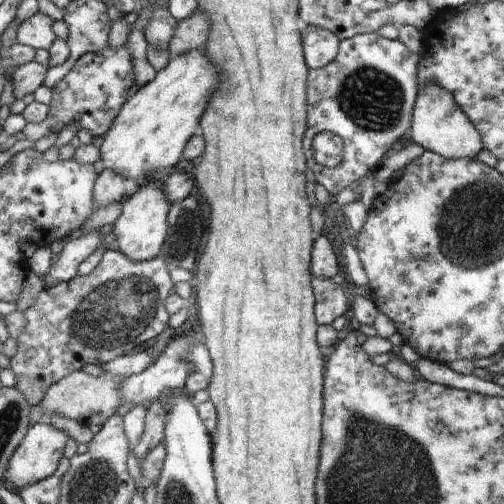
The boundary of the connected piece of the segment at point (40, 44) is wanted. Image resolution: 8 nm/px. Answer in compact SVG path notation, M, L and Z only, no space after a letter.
M38 11L18 27L18 43L35 49L44 48L44 50L48 50L52 46L54 39L57 38L53 31L55 22L50 16Z

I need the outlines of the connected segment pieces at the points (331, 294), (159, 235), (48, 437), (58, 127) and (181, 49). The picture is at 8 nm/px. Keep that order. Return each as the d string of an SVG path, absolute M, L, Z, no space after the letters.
M313 275L311 285L315 296L314 316L319 325L331 325L348 308L346 290L342 281Z
M149 181L122 203L122 212L114 224L113 235L119 251L133 261L147 261L160 256L168 232L167 216L173 204L160 181Z
M45 420L31 424L20 446L10 457L7 466L10 478L6 478L4 482L9 486L14 486L14 490L16 490L30 483L40 482L54 474L63 457L65 442L68 439L69 436L63 430L52 426Z
M109 44L100 53L83 54L72 66L70 71L52 87L52 104L50 106L48 118L44 123L30 124L27 123L22 131L29 140L37 141L51 132L61 132L62 128L67 124L73 124L79 131L82 128L90 130L93 138L96 136L104 136L112 125L112 120L116 118L118 111L127 101L128 90L135 84L135 72L133 69L131 54L125 45L119 49L113 49Z
M196 9L187 19L178 22L177 29L170 39L169 51L176 56L200 48L207 42L208 32L210 32L208 13Z

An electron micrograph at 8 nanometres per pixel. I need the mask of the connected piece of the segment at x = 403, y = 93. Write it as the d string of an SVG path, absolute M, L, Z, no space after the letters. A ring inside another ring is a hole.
M364 33L342 39L338 54L330 64L307 72L307 129L303 136L305 161L314 172L315 182L328 190L332 200L344 188L358 184L370 170L376 171L386 152L407 142L413 106L418 97L419 62L419 56L398 39ZM324 131L337 134L342 140L362 144L362 152L356 152L356 168L336 168L333 172L332 168L314 160L313 138Z

